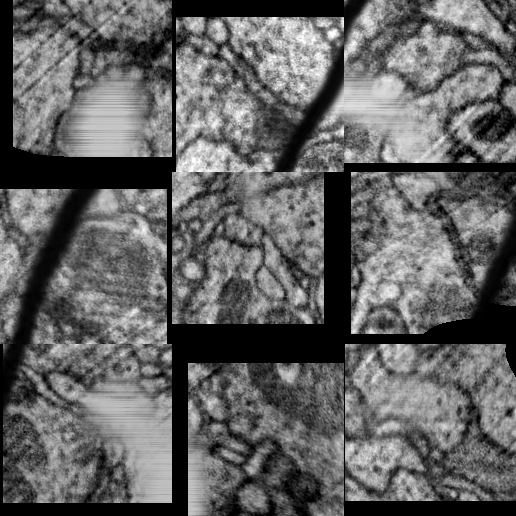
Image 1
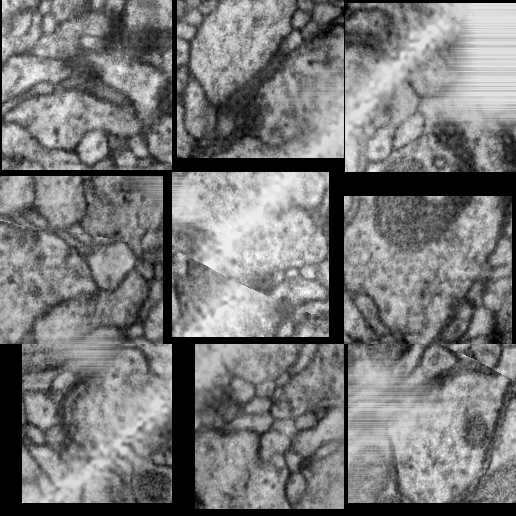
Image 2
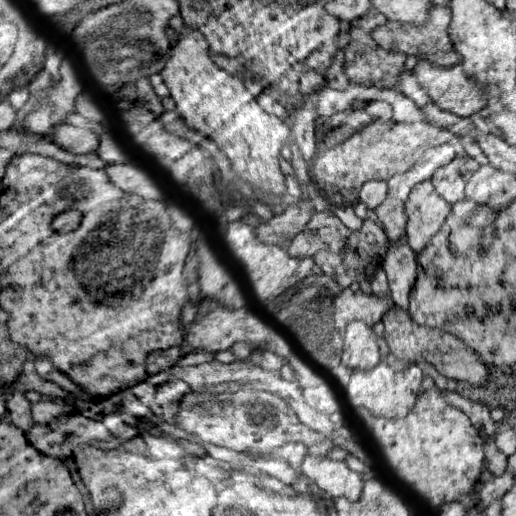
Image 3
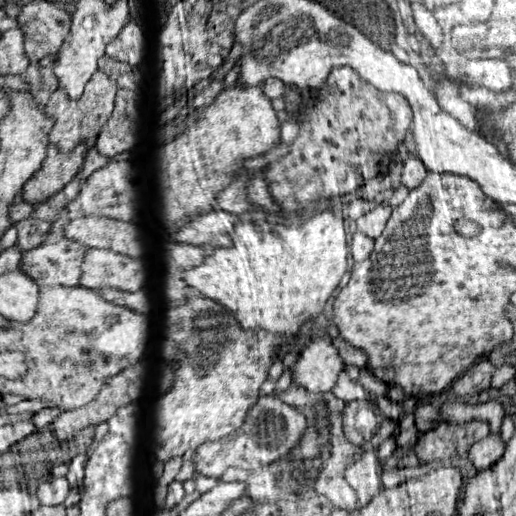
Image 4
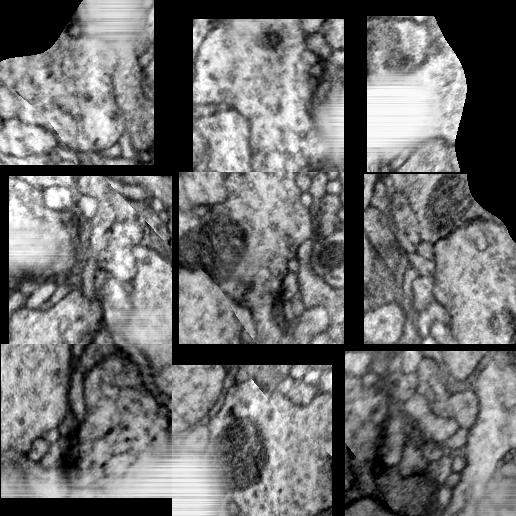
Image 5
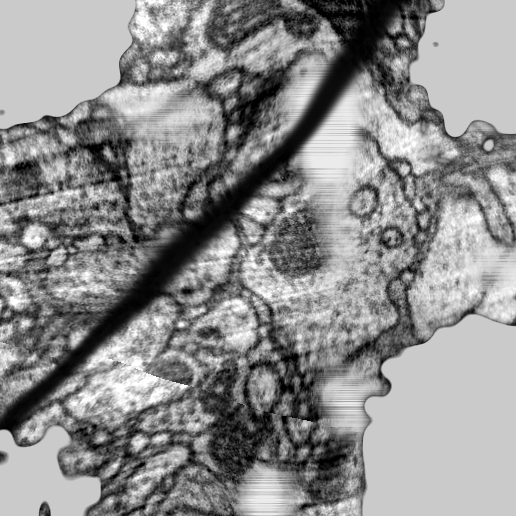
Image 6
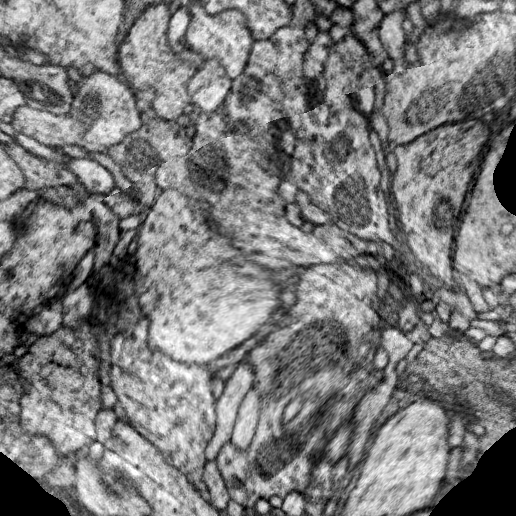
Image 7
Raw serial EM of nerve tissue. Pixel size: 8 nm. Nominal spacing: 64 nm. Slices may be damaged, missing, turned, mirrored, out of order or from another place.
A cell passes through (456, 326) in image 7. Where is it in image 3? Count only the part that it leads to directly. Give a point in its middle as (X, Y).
(43, 411)

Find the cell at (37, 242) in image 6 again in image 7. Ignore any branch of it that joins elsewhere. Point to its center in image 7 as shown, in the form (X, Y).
(90, 172)

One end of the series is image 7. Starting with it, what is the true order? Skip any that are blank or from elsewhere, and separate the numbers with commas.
7, 1, 2, 3, 5, 4, 6

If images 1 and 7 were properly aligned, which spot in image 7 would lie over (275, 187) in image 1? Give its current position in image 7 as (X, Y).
(178, 474)

